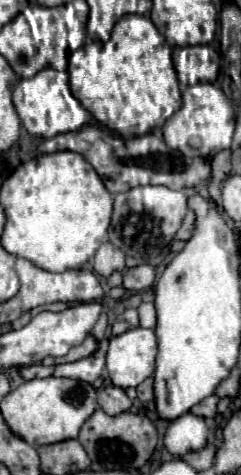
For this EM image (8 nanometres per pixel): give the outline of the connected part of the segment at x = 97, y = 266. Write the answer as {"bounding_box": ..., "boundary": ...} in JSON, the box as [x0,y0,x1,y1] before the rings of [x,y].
{"bounding_box":[92,243,126,277],"boundary":[[[102,243],[94,255],[92,267],[94,267],[94,273],[102,277],[110,277],[114,271],[122,271],[126,267],[124,253],[118,247],[112,247],[112,243]]]}

